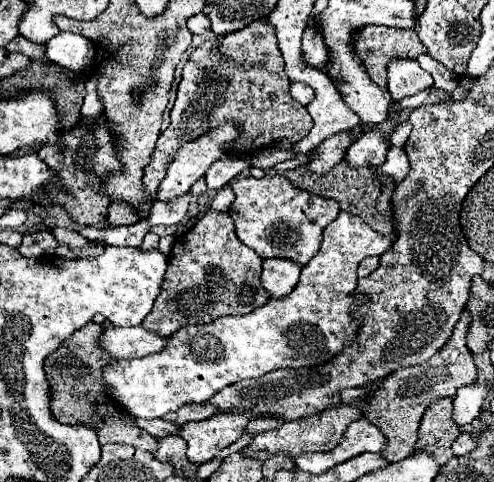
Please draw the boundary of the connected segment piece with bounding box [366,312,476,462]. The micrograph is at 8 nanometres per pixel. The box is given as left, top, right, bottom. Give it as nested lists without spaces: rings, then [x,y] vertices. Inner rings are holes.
[[[462,312],[450,340],[442,346],[442,350],[438,350],[430,360],[422,362],[420,366],[408,366],[396,370],[394,374],[386,376],[380,382],[380,388],[376,390],[376,396],[372,398],[366,410],[366,418],[388,438],[388,446],[382,450],[382,456],[388,462],[400,462],[402,458],[414,452],[422,414],[434,400],[444,396],[454,398],[458,388],[476,382],[476,366],[472,360],[472,352],[466,346],[468,322],[470,322],[468,312]]]

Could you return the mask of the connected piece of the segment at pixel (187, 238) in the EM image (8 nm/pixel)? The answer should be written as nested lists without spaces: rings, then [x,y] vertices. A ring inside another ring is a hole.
[[[208,210],[192,230],[176,238],[168,254],[162,292],[154,300],[154,308],[142,322],[142,328],[150,328],[160,336],[170,336],[186,324],[204,324],[228,314],[248,314],[270,298],[260,284],[260,272],[262,258],[238,240],[230,214]]]

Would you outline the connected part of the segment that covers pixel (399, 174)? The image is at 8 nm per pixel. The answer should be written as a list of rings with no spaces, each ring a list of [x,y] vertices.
[[[390,146],[386,162],[382,162],[378,168],[372,168],[372,170],[374,170],[374,176],[372,176],[374,180],[380,180],[382,176],[388,176],[392,180],[392,184],[400,184],[408,176],[410,162],[408,162],[408,156],[402,148]]]

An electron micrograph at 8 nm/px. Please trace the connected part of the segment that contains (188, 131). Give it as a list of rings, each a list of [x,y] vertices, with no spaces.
[[[258,20],[248,28],[242,28],[234,34],[224,36],[222,52],[228,56],[224,70],[198,72],[192,62],[184,66],[182,80],[178,84],[176,102],[170,110],[170,126],[160,134],[156,148],[142,176],[146,196],[150,200],[158,198],[158,184],[166,176],[166,168],[174,160],[176,150],[186,142],[208,132],[224,122],[236,122],[240,128],[240,138],[236,140],[238,156],[254,156],[256,152],[270,148],[276,140],[286,138],[290,142],[302,140],[310,128],[312,118],[306,112],[306,106],[298,104],[290,96],[290,80],[284,72],[284,60],[278,50],[276,32],[266,20]]]

